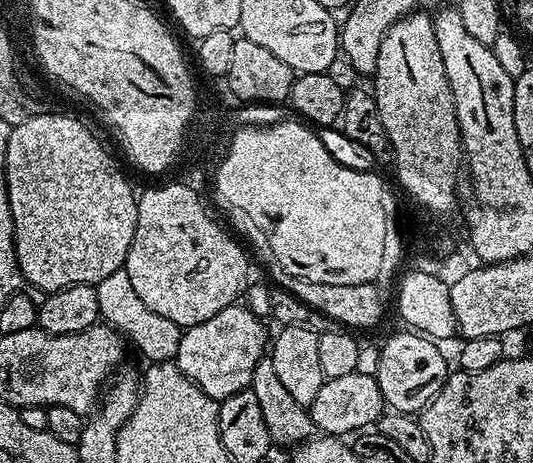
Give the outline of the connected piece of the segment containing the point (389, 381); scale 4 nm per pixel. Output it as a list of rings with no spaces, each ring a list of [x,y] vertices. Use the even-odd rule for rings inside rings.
[[[418,332],[403,333],[407,334],[395,334],[381,342],[375,379],[384,403],[391,410],[415,416],[436,398],[447,379],[449,367],[436,341]]]

